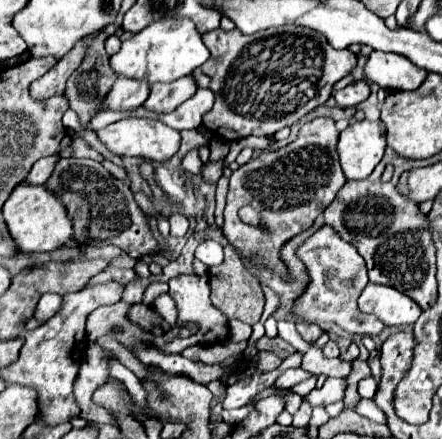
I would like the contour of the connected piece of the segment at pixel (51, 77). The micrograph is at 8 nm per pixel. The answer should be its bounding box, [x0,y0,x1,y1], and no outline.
[31,40,87,100]

